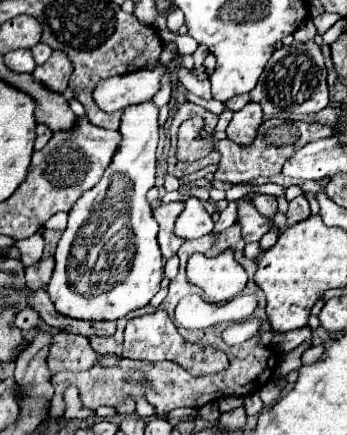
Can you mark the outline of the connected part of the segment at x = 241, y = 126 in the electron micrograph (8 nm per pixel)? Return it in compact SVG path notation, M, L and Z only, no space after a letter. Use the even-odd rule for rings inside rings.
M250 102L246 108L234 114L232 122L226 128L226 136L236 144L242 144L242 146L250 144L256 136L256 128L260 126L260 114L262 114L262 108Z

